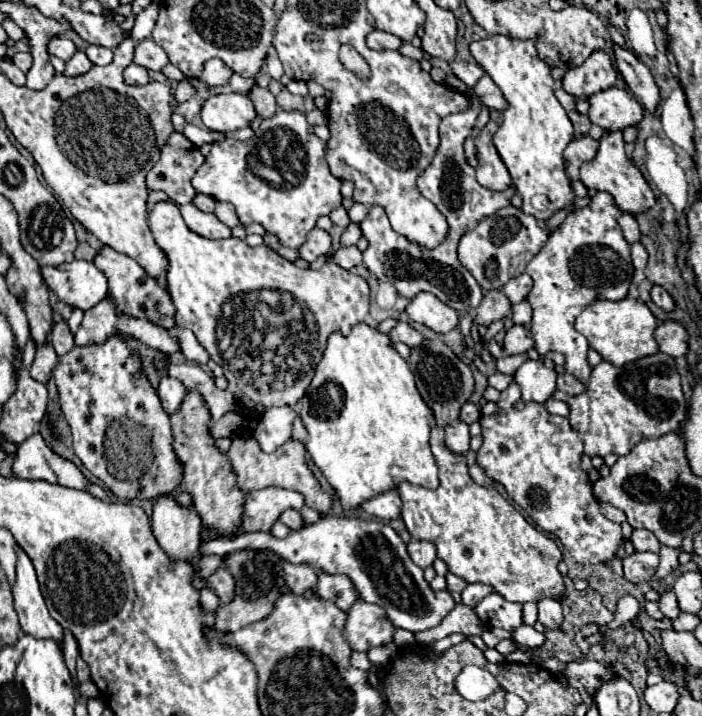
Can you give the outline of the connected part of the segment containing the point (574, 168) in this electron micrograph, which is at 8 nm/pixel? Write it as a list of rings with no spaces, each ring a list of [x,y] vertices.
[[[582,135],[580,139],[574,139],[566,147],[566,151],[564,151],[564,157],[566,157],[566,165],[564,165],[566,175],[570,179],[578,179],[582,163],[590,161],[596,153],[598,153],[598,141],[592,139],[590,135]]]

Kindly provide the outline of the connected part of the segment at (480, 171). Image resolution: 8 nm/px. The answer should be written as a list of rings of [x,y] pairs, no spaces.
[[[490,119],[488,125],[482,129],[482,135],[478,135],[474,139],[476,151],[478,151],[476,153],[476,159],[478,159],[476,179],[480,185],[484,185],[492,191],[504,191],[512,185],[512,179],[492,143],[492,135],[496,133],[496,129],[498,129],[498,123]]]

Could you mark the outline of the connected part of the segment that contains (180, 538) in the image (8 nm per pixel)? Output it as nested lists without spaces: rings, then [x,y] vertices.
[[[158,497],[152,513],[156,541],[172,561],[190,561],[202,543],[202,521],[192,507],[182,507],[174,497]]]

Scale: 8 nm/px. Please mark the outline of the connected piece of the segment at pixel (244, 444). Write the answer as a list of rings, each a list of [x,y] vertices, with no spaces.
[[[240,433],[232,437],[232,445],[226,451],[228,461],[232,463],[232,471],[238,477],[236,485],[248,493],[248,491],[258,491],[264,487],[282,487],[282,489],[294,489],[304,495],[304,503],[312,507],[318,515],[326,515],[330,505],[332,505],[332,495],[324,493],[312,475],[312,471],[306,465],[306,449],[298,441],[288,441],[282,447],[278,447],[274,453],[264,453],[256,439],[250,433]]]

